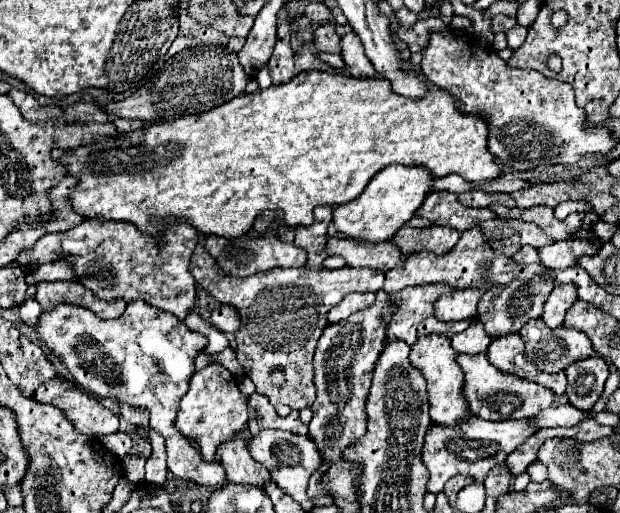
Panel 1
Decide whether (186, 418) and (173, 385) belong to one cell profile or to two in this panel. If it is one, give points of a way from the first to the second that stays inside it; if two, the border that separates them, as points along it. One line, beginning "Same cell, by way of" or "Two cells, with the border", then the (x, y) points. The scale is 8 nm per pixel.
Two cells, with the border (196, 371), (191, 378), (187, 393), (179, 402), (175, 428), (179, 429), (179, 432), (187, 440), (198, 444), (199, 452), (205, 462), (218, 461)

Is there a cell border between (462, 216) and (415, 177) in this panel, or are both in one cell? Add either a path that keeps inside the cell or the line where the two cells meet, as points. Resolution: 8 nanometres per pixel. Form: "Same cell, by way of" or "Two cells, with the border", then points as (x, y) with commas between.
Two cells, with the border (415, 215), (415, 212), (421, 207), (421, 204), (423, 204), (425, 198), (427, 198), (427, 196), (432, 191)

